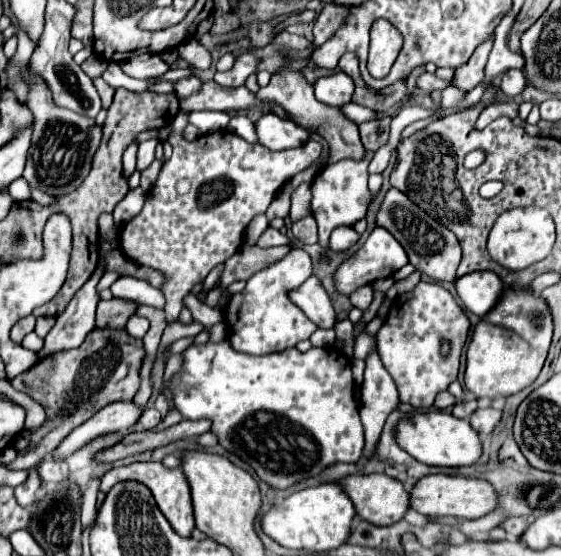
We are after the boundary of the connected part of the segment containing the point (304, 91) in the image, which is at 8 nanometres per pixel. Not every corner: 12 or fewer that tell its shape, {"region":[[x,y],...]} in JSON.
{"region":[[281,67],[257,97],[279,101],[331,145],[327,165],[361,161],[357,125],[319,103],[301,71]]}

